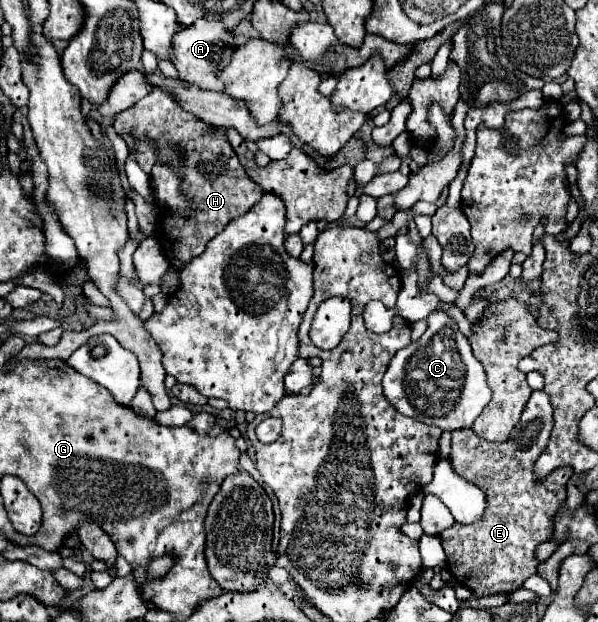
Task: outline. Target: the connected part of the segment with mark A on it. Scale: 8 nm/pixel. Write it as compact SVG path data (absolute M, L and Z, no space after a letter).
M201 18L201 22L195 22L189 28L181 28L173 36L171 62L177 68L179 78L183 82L205 86L207 90L221 90L221 80L217 78L217 70L221 70L221 66L229 64L229 58L233 56L233 50L235 50L233 42L235 42L235 36L231 32L227 32L221 26L221 22Z

